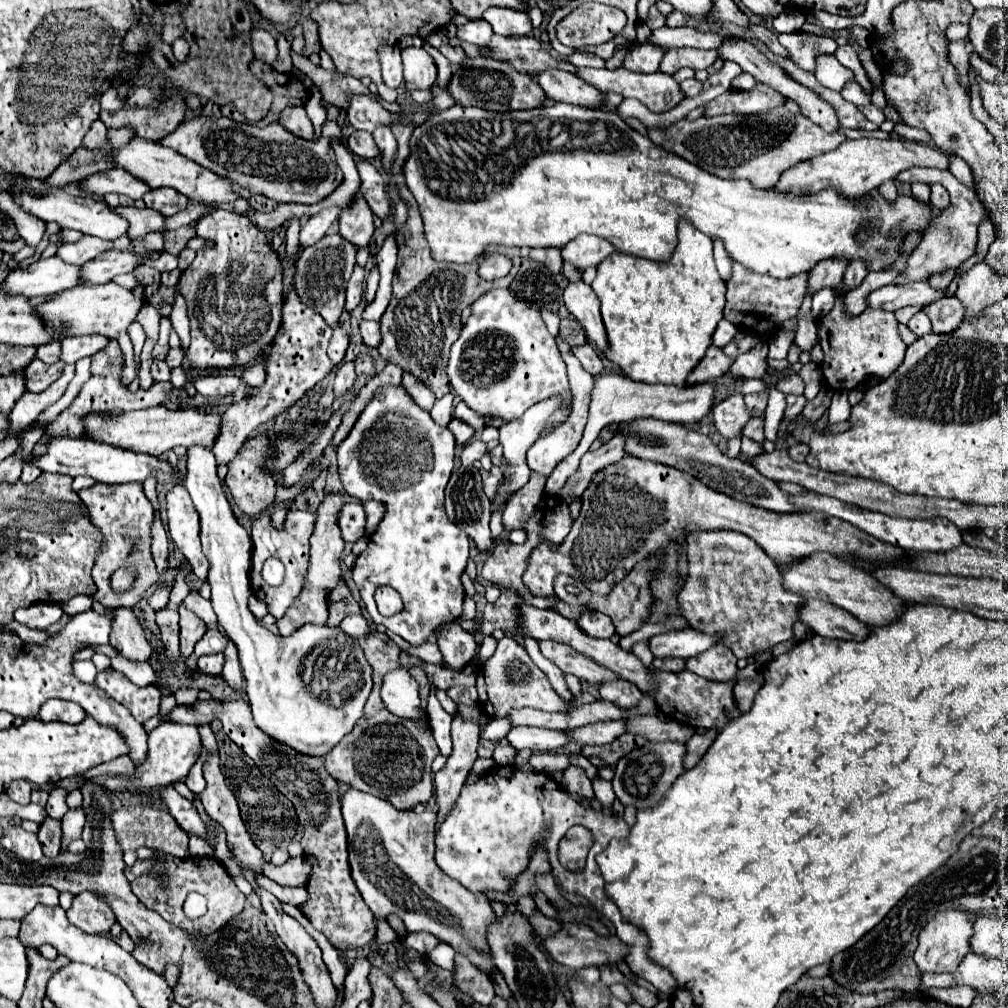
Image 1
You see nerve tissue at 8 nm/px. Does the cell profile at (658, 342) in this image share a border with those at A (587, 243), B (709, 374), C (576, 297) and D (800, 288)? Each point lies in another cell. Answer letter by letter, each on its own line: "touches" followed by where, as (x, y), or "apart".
A: touches (606, 258)
B: touches (697, 363)
C: touches (601, 317)
D: touches (725, 300)

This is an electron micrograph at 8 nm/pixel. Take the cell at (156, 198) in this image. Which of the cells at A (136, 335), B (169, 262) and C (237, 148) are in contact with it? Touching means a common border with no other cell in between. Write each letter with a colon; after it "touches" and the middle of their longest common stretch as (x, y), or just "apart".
A: apart
B: apart
C: apart

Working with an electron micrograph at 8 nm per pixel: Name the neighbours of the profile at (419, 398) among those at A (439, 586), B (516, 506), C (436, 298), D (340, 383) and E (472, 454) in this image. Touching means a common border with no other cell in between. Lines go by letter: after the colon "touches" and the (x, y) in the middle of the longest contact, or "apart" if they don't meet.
A: touches (413, 399)
B: apart
C: touches (422, 382)
D: apart
E: apart

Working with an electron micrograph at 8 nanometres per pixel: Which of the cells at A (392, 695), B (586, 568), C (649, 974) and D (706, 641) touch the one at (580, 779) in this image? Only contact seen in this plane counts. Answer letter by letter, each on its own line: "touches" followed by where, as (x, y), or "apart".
A: apart
B: apart
C: touches (566, 789)
D: apart

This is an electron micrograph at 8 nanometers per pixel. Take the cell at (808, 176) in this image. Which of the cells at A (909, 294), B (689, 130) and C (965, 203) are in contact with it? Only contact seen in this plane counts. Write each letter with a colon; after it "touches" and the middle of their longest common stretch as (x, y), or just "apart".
A: apart
B: touches (807, 158)
C: touches (922, 166)

